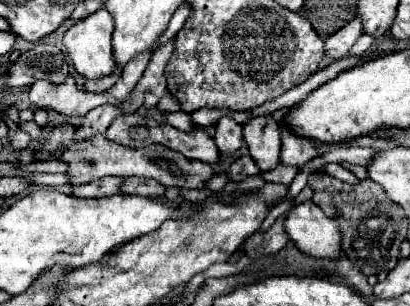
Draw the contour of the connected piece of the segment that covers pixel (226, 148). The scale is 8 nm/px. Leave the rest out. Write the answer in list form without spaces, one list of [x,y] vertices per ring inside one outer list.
[[[221,116],[215,124],[215,144],[223,154],[231,154],[241,148],[243,144],[243,130],[241,124],[237,124],[231,116]]]

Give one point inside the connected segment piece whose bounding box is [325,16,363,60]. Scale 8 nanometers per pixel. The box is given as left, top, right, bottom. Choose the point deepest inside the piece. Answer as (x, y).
(337, 46)

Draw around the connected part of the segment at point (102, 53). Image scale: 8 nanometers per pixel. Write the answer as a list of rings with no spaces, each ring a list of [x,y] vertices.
[[[105,8],[89,14],[71,26],[63,36],[75,70],[85,78],[103,78],[113,72],[115,62],[111,56],[113,18]]]

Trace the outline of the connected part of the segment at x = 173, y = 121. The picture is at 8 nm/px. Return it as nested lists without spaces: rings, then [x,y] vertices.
[[[161,112],[161,116],[163,116],[163,122],[167,122],[167,124],[171,124],[173,128],[177,128],[177,130],[189,130],[189,128],[193,128],[193,124],[191,124],[191,120],[189,120],[189,114],[185,114],[185,112]]]

